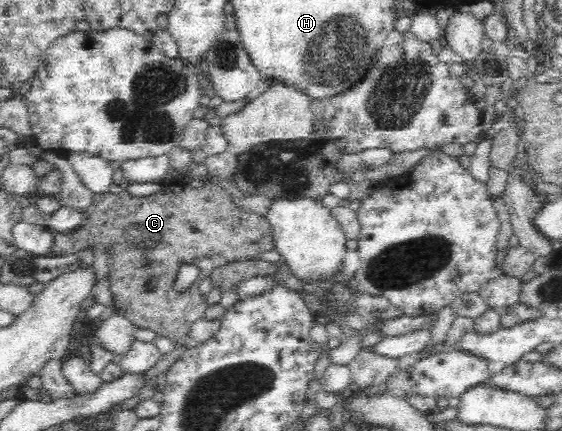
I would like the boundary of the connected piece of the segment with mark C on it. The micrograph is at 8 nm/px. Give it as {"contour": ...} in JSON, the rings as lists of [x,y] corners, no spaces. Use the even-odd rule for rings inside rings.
{"contour":[[[206,180],[203,183],[188,183],[184,184],[181,182],[164,183],[162,184],[161,190],[152,195],[134,197],[129,192],[124,190],[120,194],[113,194],[112,192],[95,193],[93,202],[85,209],[82,210],[82,225],[74,231],[74,233],[58,233],[54,237],[54,249],[52,249],[52,256],[65,256],[73,254],[74,252],[83,251],[91,247],[92,249],[98,246],[106,246],[110,248],[112,252],[112,264],[107,274],[110,279],[110,291],[112,296],[115,298],[116,309],[120,314],[123,314],[132,324],[135,329],[142,331],[149,330],[153,332],[156,337],[166,337],[173,342],[183,340],[191,329],[191,325],[198,320],[202,320],[205,315],[206,309],[209,307],[206,298],[200,295],[198,287],[206,277],[211,275],[211,271],[219,265],[234,261],[234,260],[249,260],[256,257],[260,257],[261,253],[274,250],[273,235],[271,234],[271,227],[269,221],[264,214],[258,214],[244,210],[234,203],[234,199],[231,194],[226,193],[224,188],[221,188],[217,184],[212,184]],[[184,265],[194,265],[198,267],[199,275],[198,279],[182,293],[178,293],[174,287],[176,287],[176,279],[178,279],[178,271],[180,267]]]}

